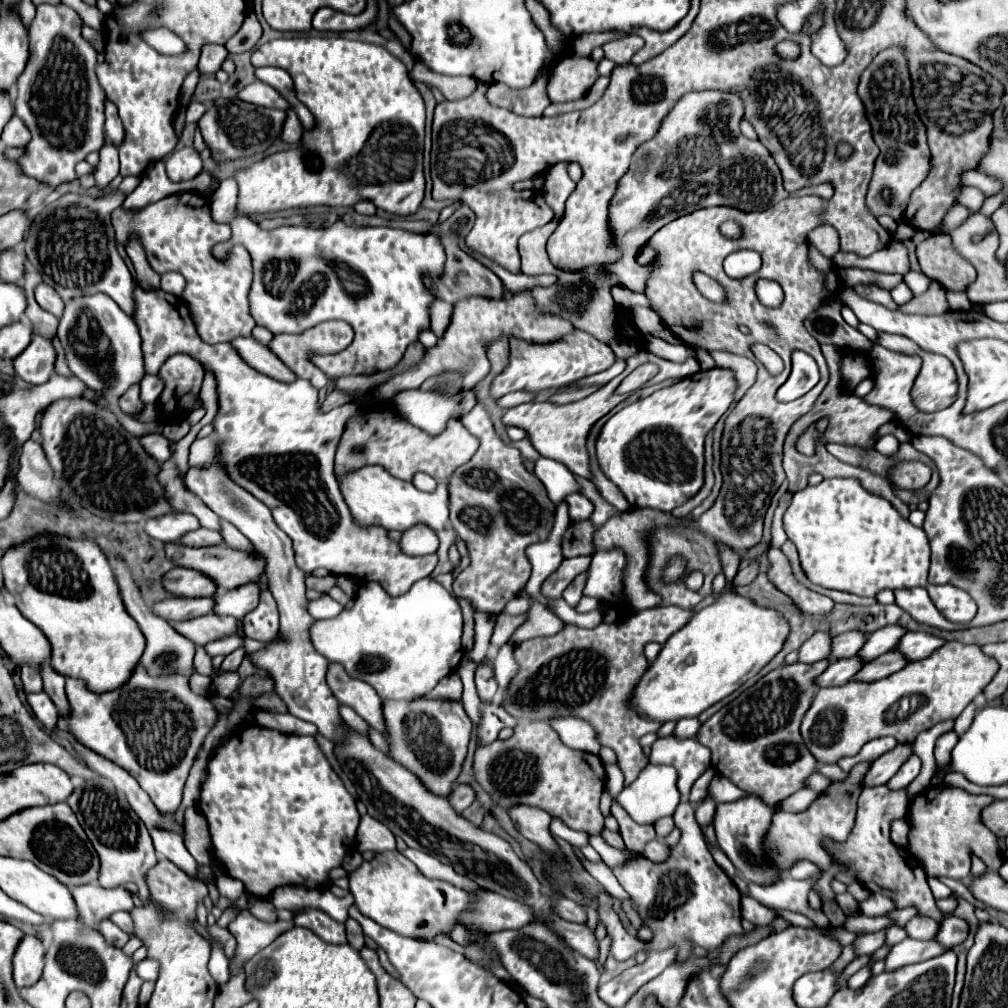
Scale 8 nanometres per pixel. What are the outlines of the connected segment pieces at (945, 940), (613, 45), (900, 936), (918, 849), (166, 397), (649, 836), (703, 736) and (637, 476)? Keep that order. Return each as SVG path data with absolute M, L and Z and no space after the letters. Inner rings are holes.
M946 916L940 922L940 928L936 932L936 942L940 942L944 948L954 948L962 944L968 936L968 924L962 918L956 916Z
M630 35L626 38L610 41L602 46L605 57L622 65L631 60L632 55L641 49L644 40L637 35Z
M888 926L888 928L884 928L884 934L886 934L886 946L894 946L894 944L898 944L900 940L904 940L906 938L906 932L904 932L904 928L898 928L898 926Z
M946 784L928 786L920 796L914 796L908 806L910 834L908 850L924 866L928 876L934 878L956 878L964 880L970 874L972 854L978 856L988 868L998 872L1000 864L1000 844L998 838L980 822L980 812L984 806L992 804L992 796L974 796L962 788L952 788Z
M176 354L162 364L158 376L164 382L164 390L160 396L164 414L182 418L202 406L200 388L204 380L204 368L200 362L186 354Z
M612 802L612 816L614 816L614 818L618 820L618 824L620 824L620 836L624 838L626 848L636 850L636 852L642 852L642 850L644 850L644 844L656 838L652 824L636 824L636 822L620 808L620 804L616 804L616 802Z
M818 660L814 664L796 662L776 668L762 676L754 688L744 690L736 700L708 718L700 726L696 740L710 748L712 768L744 792L760 792L770 806L800 790L802 782L814 772L816 758L808 752L798 728L814 698L812 680L828 664L830 660Z
M712 368L700 370L650 394L648 398L640 398L624 406L598 434L598 468L616 488L622 490L634 508L672 512L702 488L704 438L734 402L734 390L734 374L724 368ZM608 452L612 452L612 458Z

